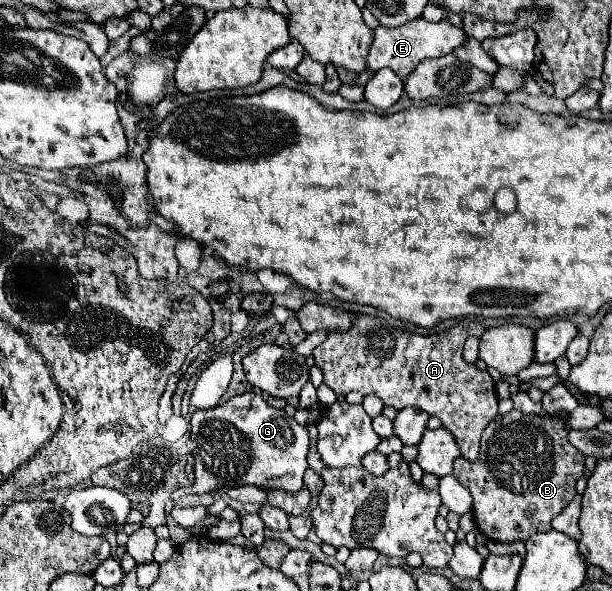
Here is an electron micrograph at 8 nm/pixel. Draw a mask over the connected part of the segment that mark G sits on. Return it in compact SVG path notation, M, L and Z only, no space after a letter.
M259 390L239 394L225 404L219 404L211 410L199 410L191 420L191 454L195 458L195 494L217 492L223 488L237 488L241 484L255 484L265 488L283 488L297 492L303 486L303 474L307 470L307 452L309 452L309 434L295 418L289 418L285 410L273 408L263 400Z

